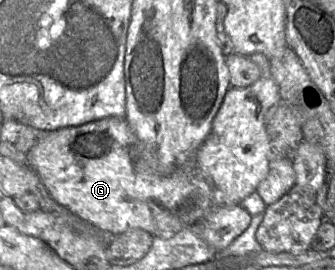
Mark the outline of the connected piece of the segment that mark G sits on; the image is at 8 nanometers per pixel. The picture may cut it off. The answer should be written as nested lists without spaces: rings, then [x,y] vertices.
[[[261,53],[251,54],[249,58],[260,68],[262,76],[250,86],[231,86],[228,89],[208,137],[190,161],[169,175],[143,173],[135,169],[135,137],[126,119],[118,117],[49,132],[25,154],[28,166],[38,174],[45,189],[58,204],[112,236],[129,230],[143,230],[153,237],[169,239],[183,228],[199,223],[214,207],[241,204],[244,198],[257,190],[268,174],[271,158],[266,114],[281,99],[279,86],[271,76],[269,60]]]

